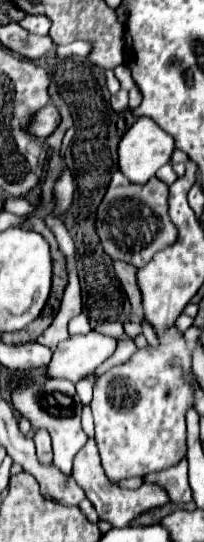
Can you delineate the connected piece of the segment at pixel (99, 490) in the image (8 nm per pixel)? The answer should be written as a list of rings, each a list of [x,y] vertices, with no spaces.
[[[88,440],[88,444],[84,444],[84,448],[76,454],[72,476],[78,482],[78,486],[86,492],[86,498],[98,510],[98,516],[102,520],[110,522],[112,526],[128,526],[142,512],[148,512],[148,510],[158,508],[158,506],[164,506],[168,502],[166,492],[160,486],[156,486],[156,484],[146,484],[144,482],[142,488],[138,488],[138,490],[126,490],[126,488],[120,488],[120,486],[110,484],[108,476],[102,470],[100,456],[98,456],[98,448],[96,448],[96,442],[94,440]]]

